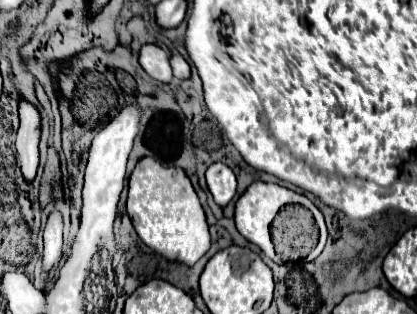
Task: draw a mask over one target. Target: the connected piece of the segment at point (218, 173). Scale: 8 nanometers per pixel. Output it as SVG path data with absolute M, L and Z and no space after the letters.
M212 163L206 169L206 183L220 207L226 207L236 195L236 175L224 163Z

